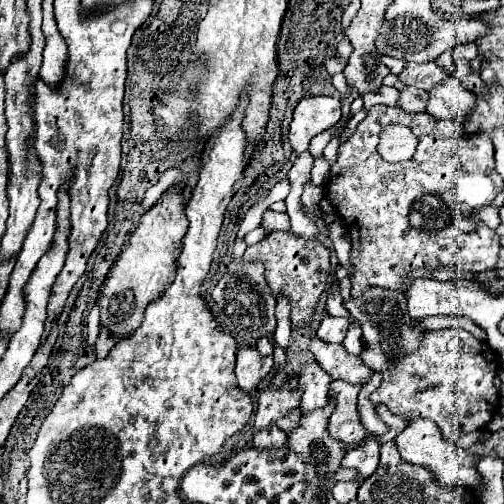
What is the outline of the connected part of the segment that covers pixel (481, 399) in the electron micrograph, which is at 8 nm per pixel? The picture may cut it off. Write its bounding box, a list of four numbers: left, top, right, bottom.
[361,328,499,442]

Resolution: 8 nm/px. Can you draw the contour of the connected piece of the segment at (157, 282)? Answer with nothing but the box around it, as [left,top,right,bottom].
[99,190,187,338]

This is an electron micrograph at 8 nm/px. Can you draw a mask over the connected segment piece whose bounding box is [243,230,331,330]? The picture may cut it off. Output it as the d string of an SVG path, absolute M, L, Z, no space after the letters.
M291 230L289 232L269 232L259 244L249 246L243 256L245 262L263 262L265 264L265 282L269 282L269 288L273 296L285 296L289 298L291 304L291 328L301 330L309 320L315 316L315 308L319 304L319 298L323 290L329 286L329 274L331 274L331 260L329 260L329 250L321 242L311 242L301 236L295 236Z

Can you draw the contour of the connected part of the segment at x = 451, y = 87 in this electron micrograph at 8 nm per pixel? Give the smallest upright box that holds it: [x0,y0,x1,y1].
[427,76,477,120]

